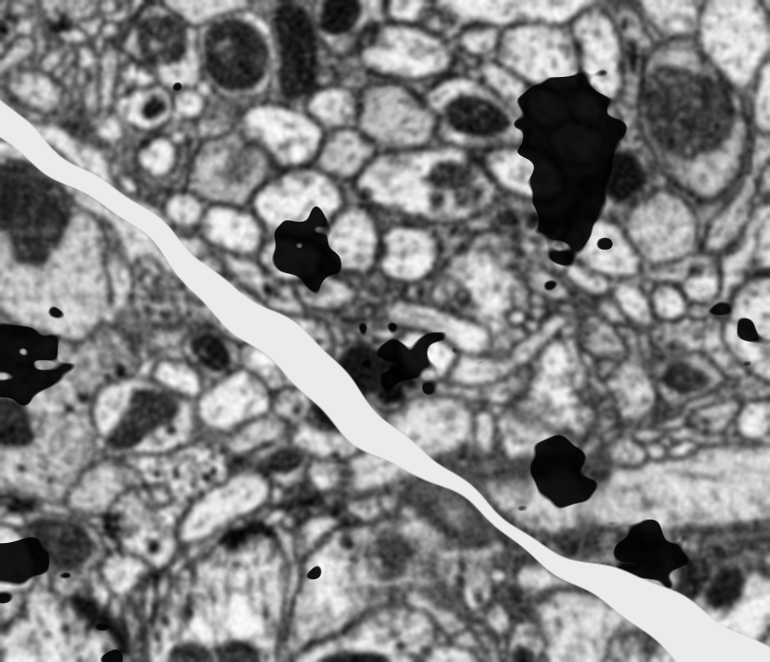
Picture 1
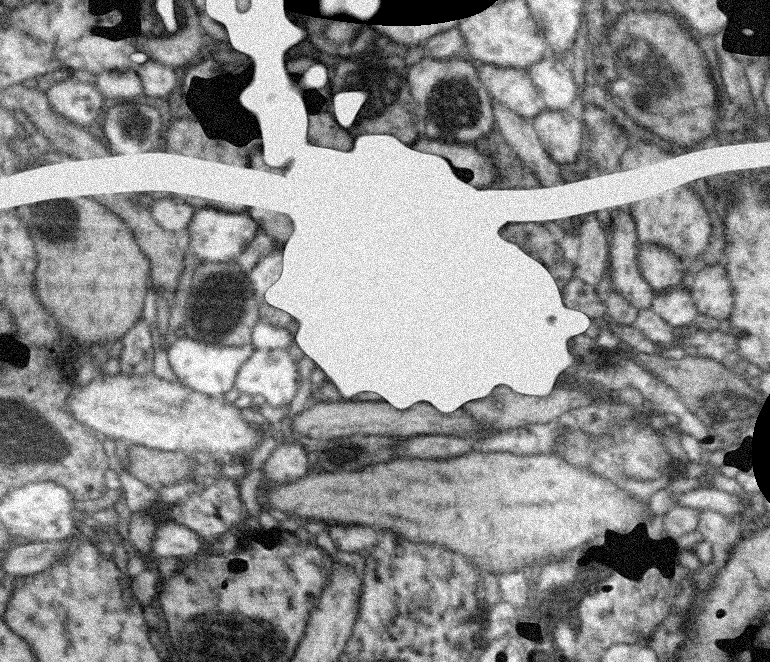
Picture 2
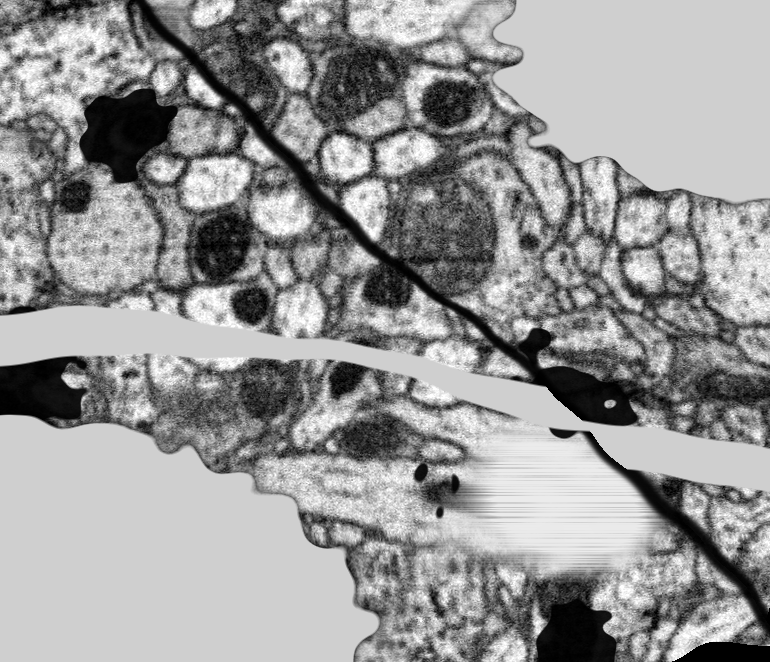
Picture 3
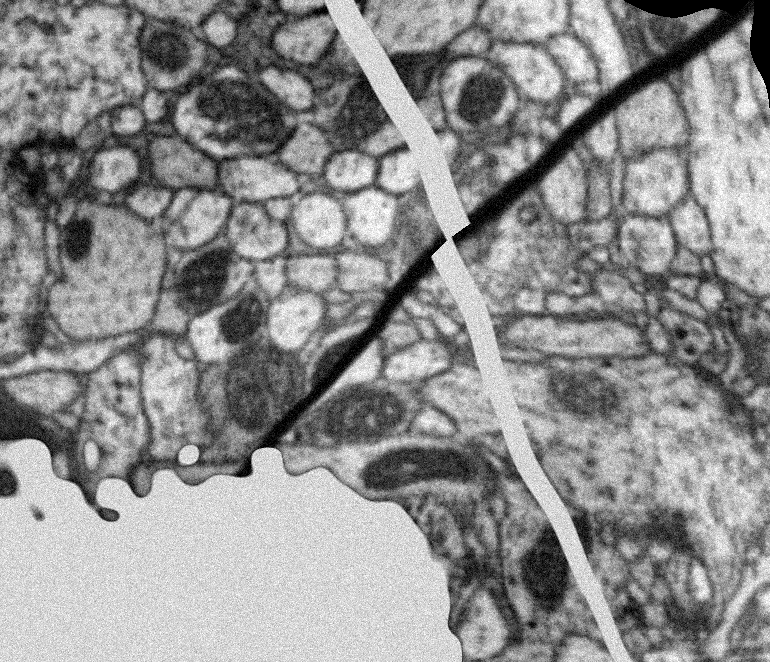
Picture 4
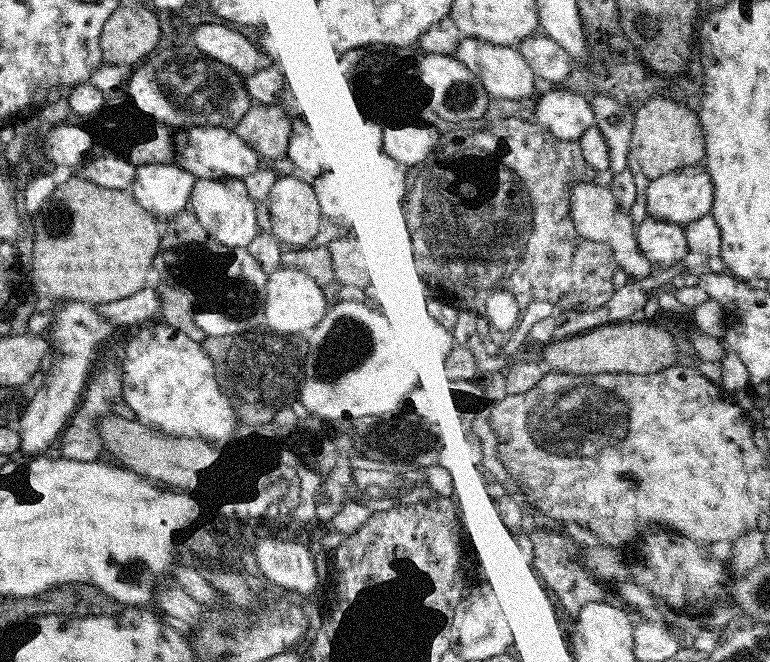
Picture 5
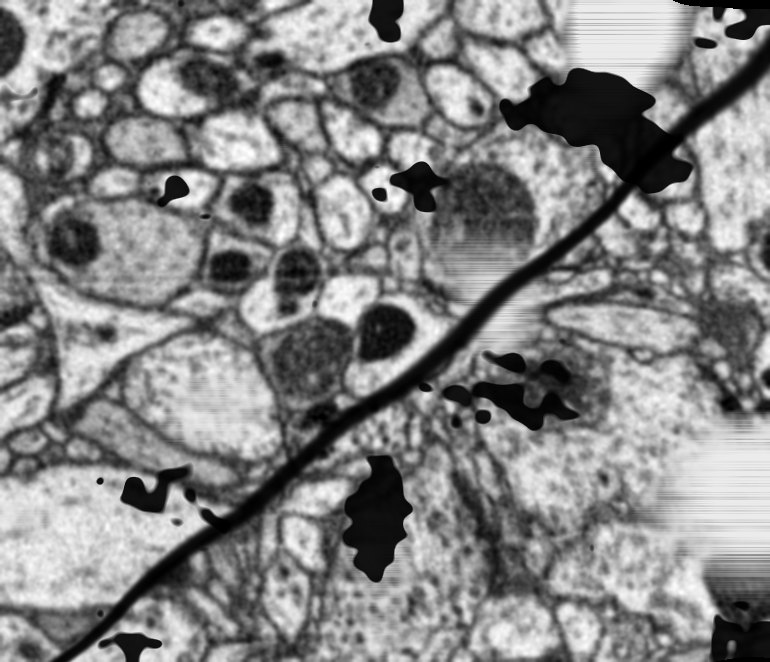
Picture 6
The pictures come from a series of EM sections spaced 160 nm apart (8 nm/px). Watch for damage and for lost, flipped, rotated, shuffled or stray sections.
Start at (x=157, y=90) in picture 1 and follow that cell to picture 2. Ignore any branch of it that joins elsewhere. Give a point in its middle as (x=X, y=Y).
(x=124, y=84)

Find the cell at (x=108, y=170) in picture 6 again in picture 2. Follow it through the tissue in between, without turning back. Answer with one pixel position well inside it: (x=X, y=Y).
(x=173, y=214)

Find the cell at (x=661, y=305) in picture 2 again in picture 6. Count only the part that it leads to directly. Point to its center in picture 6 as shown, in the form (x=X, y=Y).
(x=643, y=216)

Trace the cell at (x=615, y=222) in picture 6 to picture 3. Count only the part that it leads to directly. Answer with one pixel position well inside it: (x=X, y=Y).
(x=543, y=173)

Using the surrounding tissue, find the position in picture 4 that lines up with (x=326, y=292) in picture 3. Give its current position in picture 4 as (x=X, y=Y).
(x=307, y=316)

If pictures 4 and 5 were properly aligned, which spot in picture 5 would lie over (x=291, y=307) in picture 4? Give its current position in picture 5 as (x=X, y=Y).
(x=279, y=310)

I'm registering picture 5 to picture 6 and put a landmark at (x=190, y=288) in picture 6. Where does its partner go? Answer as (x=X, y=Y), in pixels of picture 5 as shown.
(x=159, y=275)

